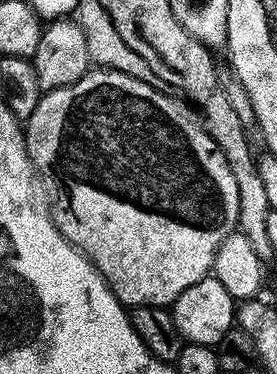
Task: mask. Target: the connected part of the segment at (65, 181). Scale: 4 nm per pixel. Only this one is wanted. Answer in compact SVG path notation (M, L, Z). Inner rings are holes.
M92 69L74 85L43 92L38 101L38 109L30 113L22 127L33 172L38 176L43 194L44 191L48 194L47 206L50 208L52 224L60 230L61 237L67 243L71 243L81 255L91 261L117 299L129 308L171 305L183 291L190 289L190 285L202 281L211 272L218 245L226 241L231 231L237 230L238 185L234 181L234 173L230 173L230 165L226 165L222 149L218 149L218 145L208 136L203 126L195 118L192 120L178 104L180 103L175 98L164 96L145 81L135 80L126 73Z

